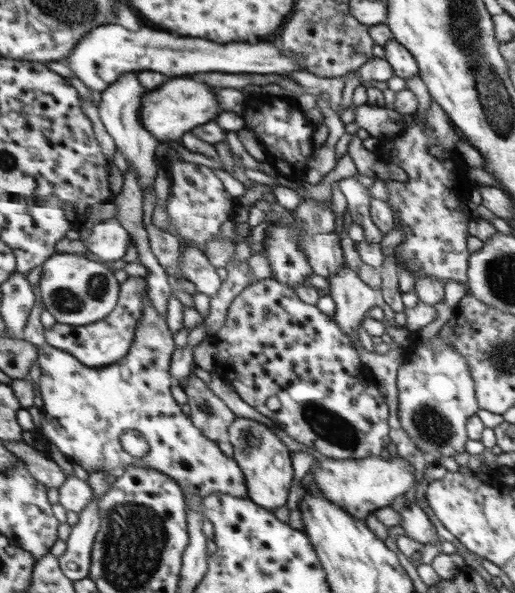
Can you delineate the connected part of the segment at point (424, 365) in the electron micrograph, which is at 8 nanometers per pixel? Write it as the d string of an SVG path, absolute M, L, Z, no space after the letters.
M439 336L431 340L429 345L411 343L410 348L414 354L410 354L412 358L400 367L396 376L398 418L403 430L410 436L413 444L419 450L435 458L435 462L440 458L453 457L458 452L466 452L469 416L473 417L473 414L479 410L478 400L475 400L476 381L472 377L467 359L455 348L449 347L449 344Z

